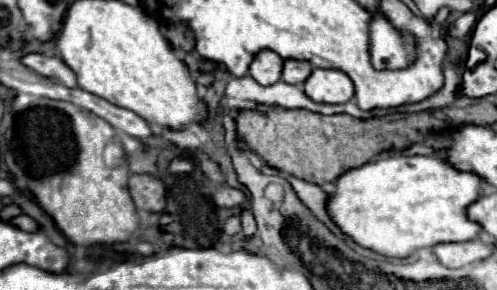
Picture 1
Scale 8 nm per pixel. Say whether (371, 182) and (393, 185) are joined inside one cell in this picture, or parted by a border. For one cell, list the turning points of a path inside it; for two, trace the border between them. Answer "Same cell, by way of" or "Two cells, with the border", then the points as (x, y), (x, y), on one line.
Same cell, by way of (382, 181)

